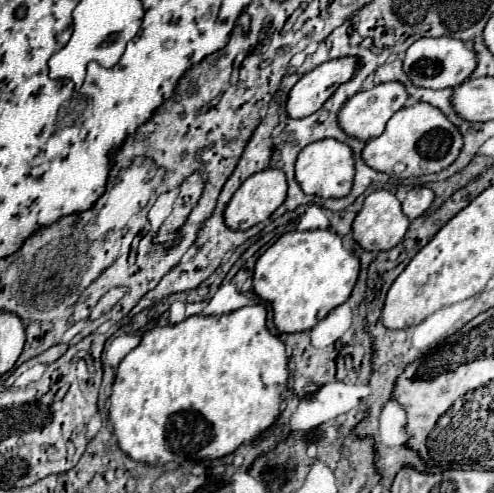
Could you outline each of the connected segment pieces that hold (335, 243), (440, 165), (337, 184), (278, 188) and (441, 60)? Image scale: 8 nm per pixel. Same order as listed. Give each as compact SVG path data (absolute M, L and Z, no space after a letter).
M330 229L290 231L270 245L254 267L254 293L272 303L274 325L284 333L310 331L330 309L342 305L358 279L360 261L348 253L338 233Z
M410 103L398 113L392 115L384 133L376 139L370 139L364 147L364 161L376 171L394 175L394 165L404 163L406 169L402 177L420 177L428 173L440 173L456 161L464 145L464 137L456 125L452 125L444 113L440 113L430 103Z
M322 139L306 145L296 161L296 181L306 195L334 199L346 197L354 185L354 175L354 151L346 143L340 143L336 139Z
M264 169L250 175L224 211L224 221L230 229L242 231L266 221L286 199L286 175L280 169Z
M438 37L438 39L418 39L412 43L404 57L404 71L410 81L418 87L444 89L462 85L476 69L476 51L456 37Z

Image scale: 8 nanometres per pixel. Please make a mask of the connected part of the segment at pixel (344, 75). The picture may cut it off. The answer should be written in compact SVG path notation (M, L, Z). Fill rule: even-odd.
M340 57L326 61L306 73L290 91L286 101L286 111L294 119L308 117L316 113L334 93L336 89L350 81L356 69L362 65L360 57Z

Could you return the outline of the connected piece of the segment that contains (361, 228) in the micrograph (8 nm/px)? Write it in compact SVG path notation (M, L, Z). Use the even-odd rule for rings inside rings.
M382 189L366 197L362 211L354 219L354 239L366 251L394 249L410 227L408 217L402 213L402 203L394 193Z

